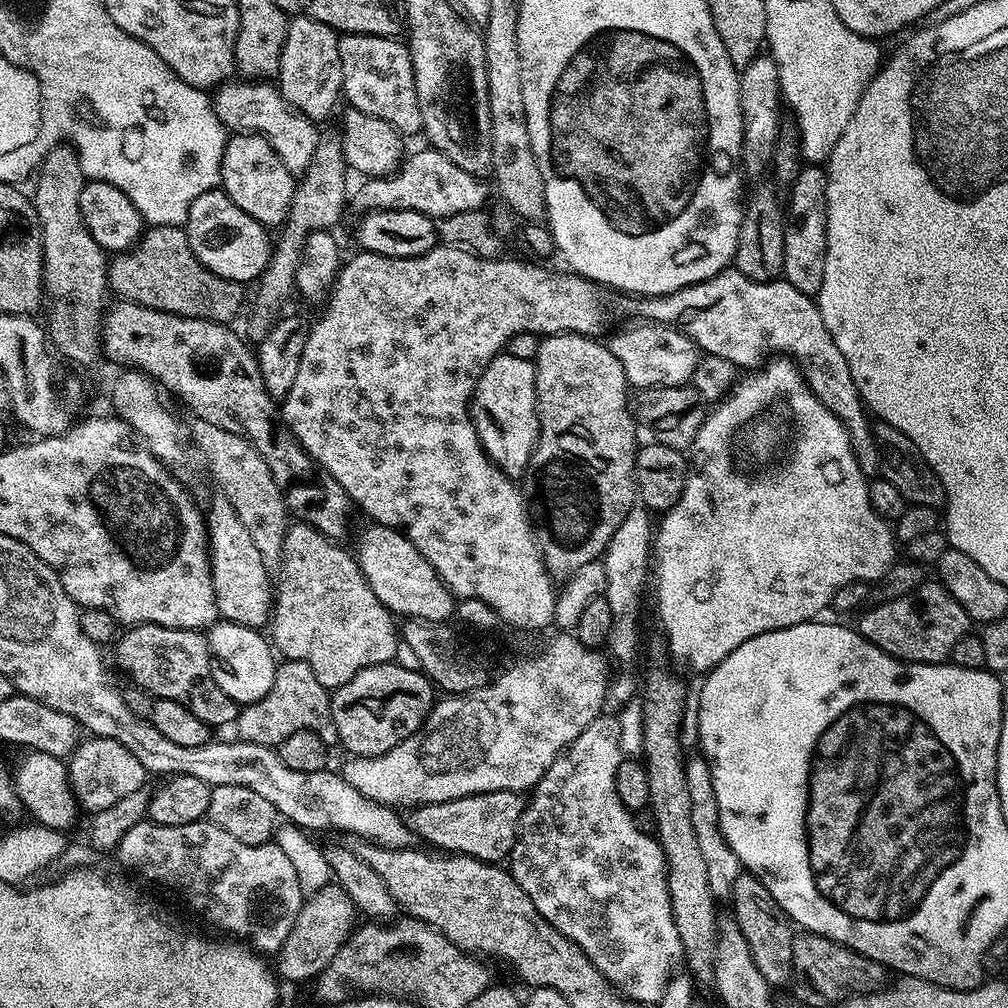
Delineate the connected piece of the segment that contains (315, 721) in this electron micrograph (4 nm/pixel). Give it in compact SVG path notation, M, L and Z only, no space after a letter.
M284 660L276 665L274 686L258 702L245 704L234 721L235 735L246 742L258 742L267 748L278 746L298 730L310 730L323 738L325 744L337 743L332 721L332 701L329 689L314 678L314 670L301 660Z

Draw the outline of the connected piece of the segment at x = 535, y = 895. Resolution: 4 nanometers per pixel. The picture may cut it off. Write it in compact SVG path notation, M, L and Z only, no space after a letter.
M601 714L595 716L590 722L590 726L576 732L574 742L570 742L567 748L560 753L558 759L548 767L548 775L542 777L539 784L531 789L530 799L525 803L524 812L520 816L518 835L514 841L518 850L511 853L510 871L512 879L519 882L524 893L530 898L530 902L534 902L538 914L542 914L542 918L546 918L546 922L550 922L550 926L557 928L567 940L577 944L586 954L586 958L590 958L592 965L612 983L612 987L620 995L626 997L627 1000L633 1000L637 1006L644 1006L644 1004L656 1006L660 1003L663 992L667 988L668 980L674 975L672 963L678 960L682 949L678 930L674 926L674 918L672 917L670 894L668 893L668 867L664 861L660 844L656 841L655 835L649 834L647 836L636 825L637 817L629 812L626 806L622 806L622 800L618 798L618 790L614 786L614 778L618 774L621 759L620 721L615 715Z

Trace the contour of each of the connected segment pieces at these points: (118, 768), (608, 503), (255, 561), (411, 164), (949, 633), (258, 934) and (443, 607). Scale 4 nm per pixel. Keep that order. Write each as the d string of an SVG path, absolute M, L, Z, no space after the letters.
M104 736L81 739L71 756L67 757L66 765L68 785L77 804L81 809L89 808L88 812L92 814L113 806L114 802L146 784L142 762L138 762L138 758L134 758L134 754L126 750L126 746Z
M570 332L548 334L541 339L534 361L540 436L522 477L522 495L546 570L560 582L572 576L578 566L603 557L611 535L638 500L635 477L638 425L630 407L630 385L618 358L614 358L607 343L600 342Z
M223 494L217 495L216 505L206 512L206 528L210 533L210 567L212 570L212 590L216 595L216 610L223 619L235 620L237 624L244 624L248 628L263 629L269 623L270 613L274 607L274 592L268 588L269 567L250 539L250 530L242 526L236 517L234 506L228 504L228 499Z
M423 146L417 152L412 152L403 157L400 161L400 167L390 176L377 176L368 178L363 181L364 185L360 189L355 189L354 204L361 208L361 213L367 214L376 211L377 208L382 210L414 210L418 214L426 214L431 216L433 220L439 222L448 216L454 214L466 214L467 212L479 212L485 207L484 204L488 200L488 192L490 196L490 188L483 183L481 177L470 174L466 170L462 170L462 166L454 166L454 162L450 162L450 158L446 158L446 154L439 152L437 148L431 146Z
M926 582L910 594L893 600L881 599L858 623L860 635L897 660L913 664L939 664L947 661L958 638L969 635L966 610L943 586Z
M145 818L140 824L126 830L114 849L114 855L120 859L122 867L137 872L142 879L149 880L176 896L181 896L210 927L220 931L217 933L227 934L260 954L279 952L286 942L286 934L290 934L290 926L294 926L294 918L298 918L300 905L306 899L290 858L282 854L275 842L246 846L246 842L238 842L238 838L226 834L226 830L207 818L195 820L186 826L162 826Z
M372 522L367 526L369 528L361 534L360 545L354 548L354 552L358 557L360 570L370 590L374 590L378 602L382 602L397 617L426 620L432 626L436 626L439 620L446 619L451 612L453 615L452 591L426 562L426 558L422 558L422 554L408 541L407 536L394 528L387 528L385 524Z

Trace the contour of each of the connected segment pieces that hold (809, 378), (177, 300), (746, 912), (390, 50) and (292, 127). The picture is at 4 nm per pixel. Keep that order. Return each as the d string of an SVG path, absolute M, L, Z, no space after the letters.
M735 266L723 268L714 278L703 280L697 284L691 284L685 288L679 288L668 296L646 296L640 299L631 294L613 295L612 312L616 316L632 316L637 312L637 317L654 324L666 324L670 328L677 328L682 334L686 334L696 343L701 353L726 358L737 369L752 370L763 365L766 358L773 354L783 354L791 358L804 374L804 380L810 386L810 390L834 414L839 418L842 426L847 430L852 443L854 454L860 463L862 474L869 478L881 475L880 448L876 445L876 439L872 433L873 421L860 399L858 390L852 381L850 366L846 358L842 358L842 350L838 350L838 342L826 330L824 321L825 313L815 303L813 297L802 294L790 286L790 282L783 278L770 282L754 282L746 278Z
M145 227L132 248L140 252L140 272L136 272L136 296L132 296L132 288L128 288L130 302L175 316L202 318L227 325L233 323L236 315L241 315L240 307L246 304L245 285L211 272L194 254L184 228Z
M742 872L736 879L730 895L730 903L732 902L732 918L738 925L740 933L746 938L747 945L750 946L751 953L754 957L754 964L761 971L762 976L766 978L771 987L778 986L791 981L792 964L793 964L793 938L796 935L793 925L781 908L774 902L774 898L766 890L763 883L756 879L749 872Z
M344 34L340 36L340 61L342 62L342 96L353 108L362 114L378 118L401 134L419 133L424 127L422 114L418 106L418 94L414 82L412 55L408 53L407 43L390 36L358 36Z
M232 78L219 85L212 96L212 108L218 114L218 118L224 123L225 129L233 133L257 132L259 136L264 136L270 146L274 146L274 154L282 158L286 170L294 174L303 174L306 166L310 166L310 158L314 158L314 146L318 146L318 138L321 129L317 127L313 120L308 116L303 116L297 108L289 108L284 101L279 87L272 82L253 82L247 78Z

